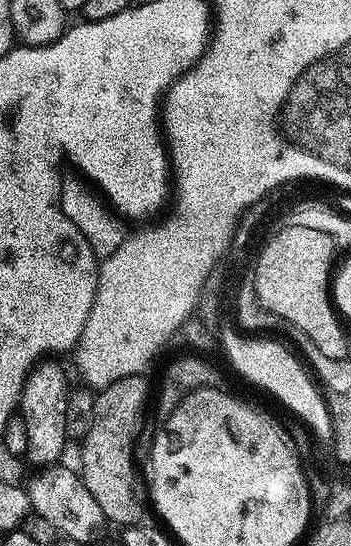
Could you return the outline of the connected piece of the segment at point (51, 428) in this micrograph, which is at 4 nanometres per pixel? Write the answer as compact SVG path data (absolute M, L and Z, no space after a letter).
M44 358L35 368L31 368L28 372L26 382L20 391L20 402L18 405L18 416L25 420L26 433L29 439L28 451L26 460L35 466L55 465L60 455L64 452L64 444L69 443L68 435L66 434L66 398L70 391L70 383L68 384L68 376L64 373L64 368L60 364L55 364L55 359Z

